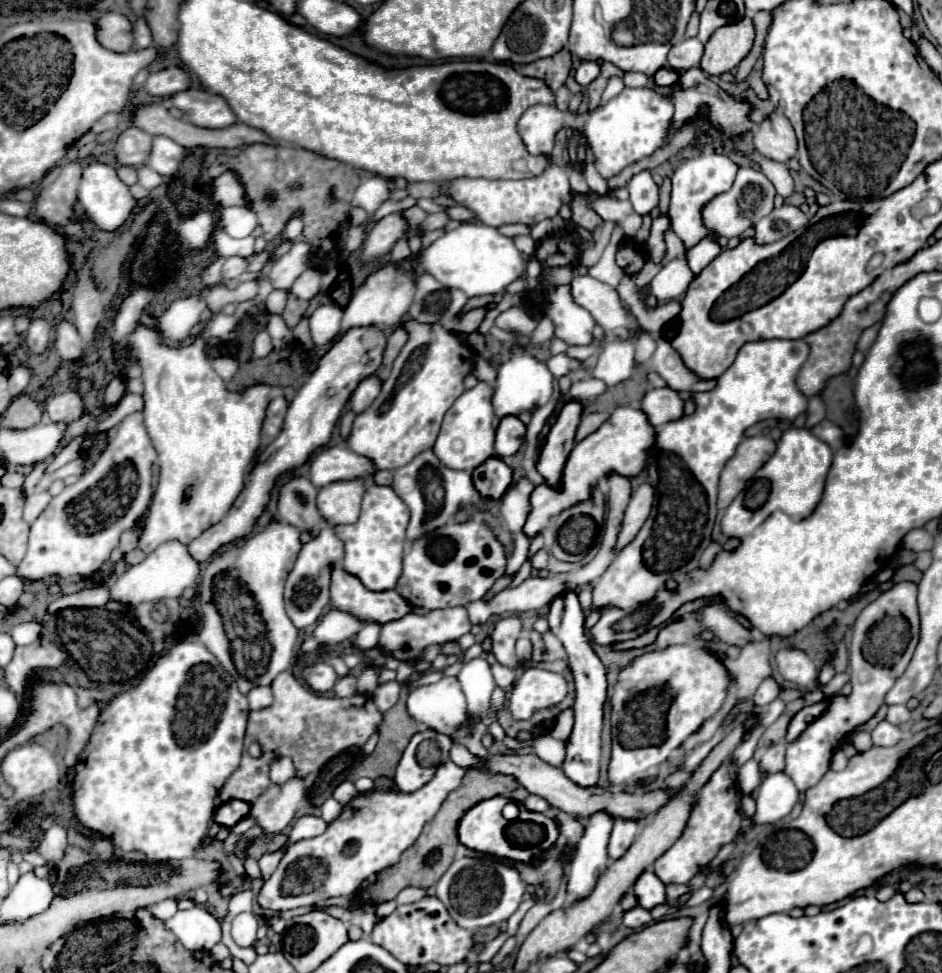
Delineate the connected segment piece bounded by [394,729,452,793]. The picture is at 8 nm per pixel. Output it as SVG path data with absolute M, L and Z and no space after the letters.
M430 729L416 733L416 735L412 737L410 745L406 747L406 751L404 751L404 755L402 755L402 759L400 759L398 767L396 767L396 773L394 773L394 783L396 783L396 787L398 787L400 791L404 791L404 793L416 791L416 789L422 787L428 779L432 779L436 767L422 767L422 765L418 763L418 759L416 759L416 749L418 749L418 745L420 745L424 739L430 739L430 737L436 739L440 747L446 747L446 755L442 755L442 761L448 759L448 749L450 749L452 741L450 741L446 735L440 735L440 733L430 731Z

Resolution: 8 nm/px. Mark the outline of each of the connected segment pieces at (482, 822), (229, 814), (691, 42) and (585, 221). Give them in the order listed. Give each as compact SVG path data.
M496 795L492 799L484 799L484 801L476 803L474 807L470 807L458 821L458 841L462 845L466 845L468 849L474 849L480 853L492 853L492 855L506 857L512 861L530 863L534 859L534 855L538 855L538 851L544 851L556 843L558 825L554 819L550 819L542 813L526 811L522 805L520 805L520 815L514 821L508 821L502 815L502 809L506 803L510 803L508 797Z
M228 801L228 803L222 803L216 811L214 811L214 821L220 823L220 825L226 825L226 827L232 827L236 825L240 819L246 817L246 811L250 811L250 805L246 801Z
M696 37L684 39L670 49L668 63L674 71L686 71L686 69L696 67L700 63L702 51L704 51L704 45Z
M574 203L574 207L572 207L572 221L576 225L580 225L580 227L586 227L588 231L596 229L602 223L602 219L598 215L594 215L594 211L590 211L586 207L586 203Z

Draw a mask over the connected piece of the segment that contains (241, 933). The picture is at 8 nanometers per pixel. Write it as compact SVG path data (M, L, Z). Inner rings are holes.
M248 911L240 913L232 921L232 939L236 941L238 947L250 947L256 941L256 931L258 931L258 917Z

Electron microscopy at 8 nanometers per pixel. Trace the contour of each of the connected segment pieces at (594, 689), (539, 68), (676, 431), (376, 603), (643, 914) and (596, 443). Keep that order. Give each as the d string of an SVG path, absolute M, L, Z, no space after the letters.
M576 591L562 593L550 603L548 623L550 631L562 641L566 649L566 661L576 679L574 729L572 735L566 739L566 759L562 763L562 771L576 785L594 787L598 783L598 769L600 769L600 731L602 731L602 707L606 701L606 671L586 635L586 625L584 625L586 615L580 607Z
M562 49L550 59L538 59L534 63L524 65L520 71L528 77L542 79L552 91L558 91L566 83L570 69L572 69L572 53L568 49Z
M802 339L746 343L734 363L716 379L714 389L692 393L696 403L692 415L656 427L654 447L646 465L648 483L656 491L652 513L636 539L616 555L594 585L594 607L636 607L650 601L668 579L682 577L698 567L700 555L712 539L720 471L734 455L744 431L764 419L794 421L806 411L808 399L798 391L794 379L808 351L810 347Z
M334 571L334 583L330 587L332 607L344 611L358 621L368 623L388 623L404 617L412 607L396 591L374 593L366 589L360 579L346 575L346 571Z
M636 905L634 909L630 909L630 911L624 913L622 923L624 923L626 927L630 927L630 929L642 929L642 927L646 927L646 925L652 923L652 915L650 915L650 911L646 911L644 907Z
M618 407L612 413L612 417L598 431L594 431L594 435L588 435L582 443L574 445L562 471L560 489L546 487L544 483L534 489L534 495L530 495L532 511L530 511L530 519L526 521L526 535L534 537L538 531L544 529L550 517L558 515L562 509L578 501L588 499L592 487L598 483L600 477L606 477L608 473L620 473L624 477L638 475L646 465L646 447L650 447L650 435L654 435L654 427L646 423L646 415L642 415L640 409Z

